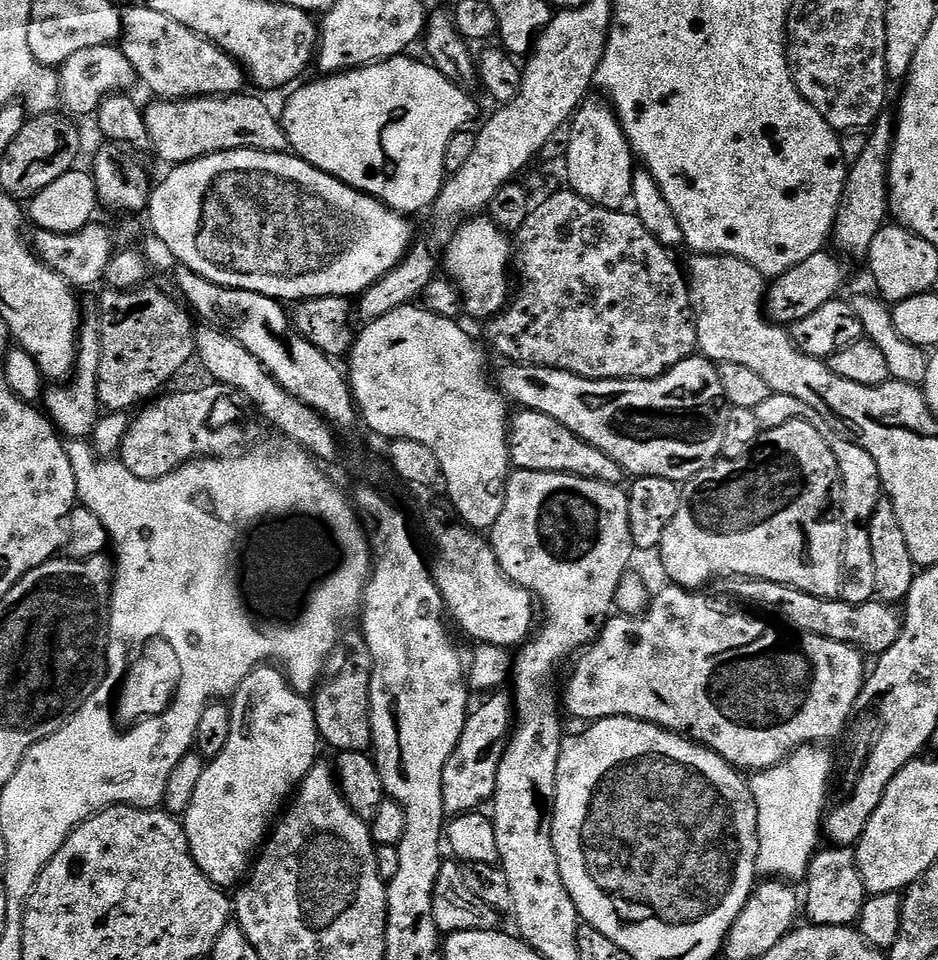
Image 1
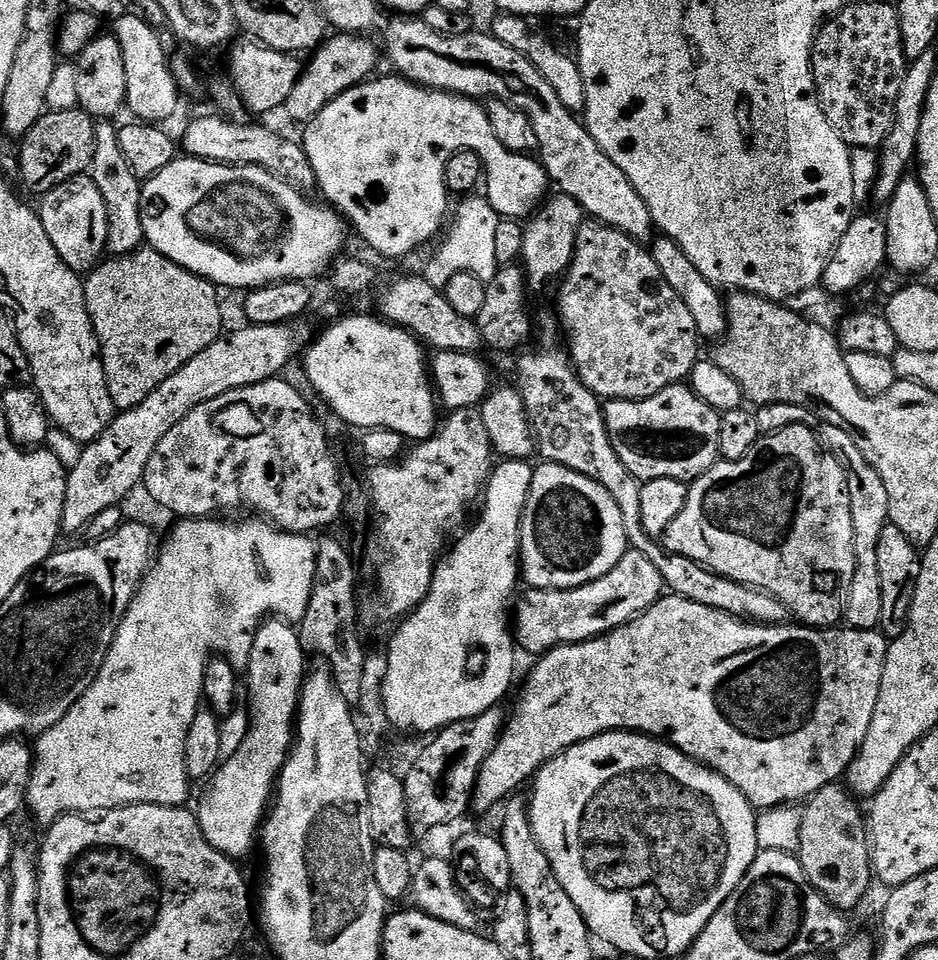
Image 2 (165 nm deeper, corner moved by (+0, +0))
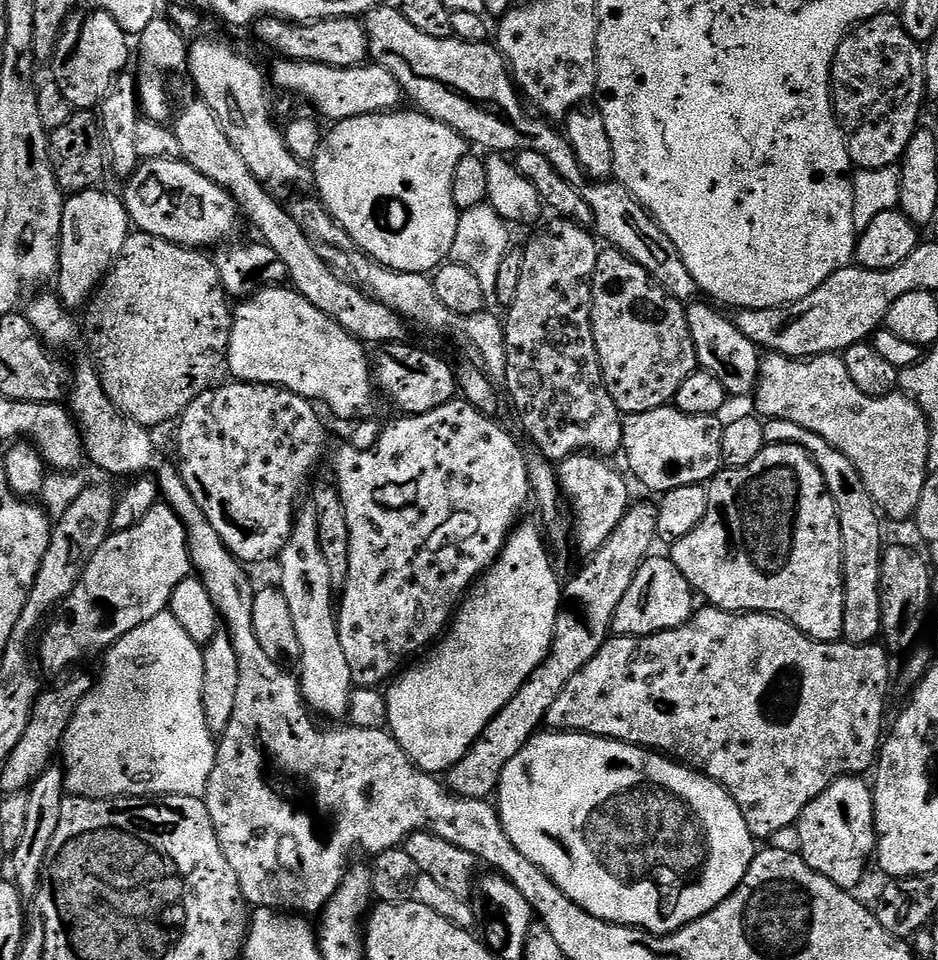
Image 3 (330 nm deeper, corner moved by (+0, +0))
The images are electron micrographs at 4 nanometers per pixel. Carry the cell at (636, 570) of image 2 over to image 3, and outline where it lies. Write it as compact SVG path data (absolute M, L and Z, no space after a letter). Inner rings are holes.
M649 555L640 564L629 589L622 594L622 600L616 606L616 613L612 618L612 632L618 636L652 636L656 632L665 632L686 623L694 615L692 587L686 578L674 566L674 562L667 555Z

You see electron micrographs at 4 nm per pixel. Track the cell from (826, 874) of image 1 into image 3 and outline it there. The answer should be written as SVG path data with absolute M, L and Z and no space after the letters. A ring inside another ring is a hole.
M845 774L839 780L830 785L818 798L814 798L802 810L799 820L794 827L798 830L800 839L800 851L798 855L822 878L830 878L834 886L845 890L856 890L864 871L868 868L868 860L873 859L876 850L876 815L874 814L874 802L872 801L872 789L869 781L864 781L856 774Z

